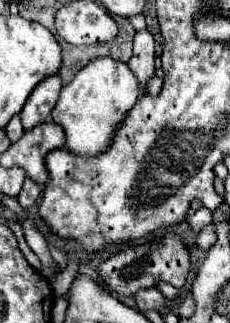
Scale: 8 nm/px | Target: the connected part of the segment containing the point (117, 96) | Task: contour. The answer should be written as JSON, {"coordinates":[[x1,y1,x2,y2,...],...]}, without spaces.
{"coordinates":[[110,58,92,60,88,68,82,68,74,80,62,88,60,100,52,110,52,120,64,128,66,150,82,158,96,158,106,152,138,96,138,82,128,64]]}

